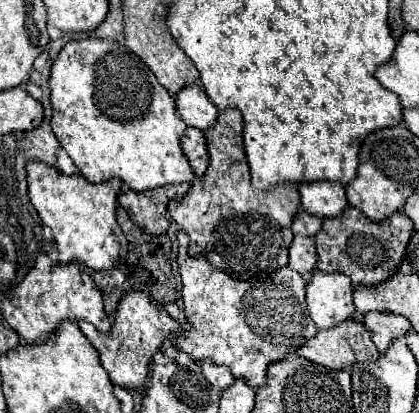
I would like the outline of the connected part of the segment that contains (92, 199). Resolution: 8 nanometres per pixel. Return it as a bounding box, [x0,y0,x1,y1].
[25,161,127,271]

